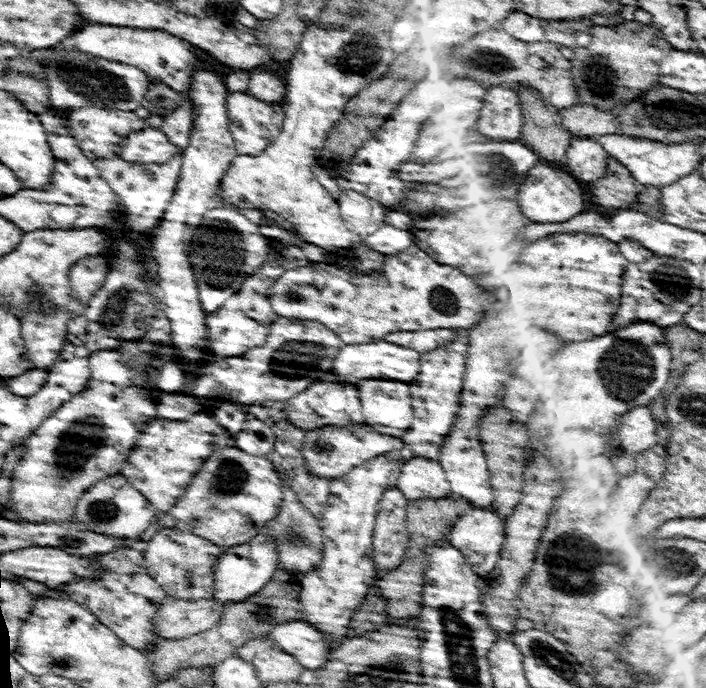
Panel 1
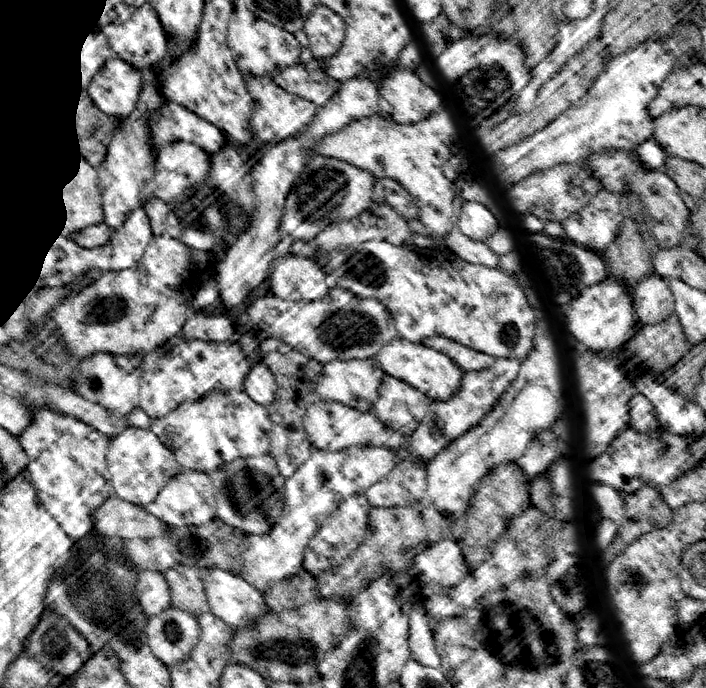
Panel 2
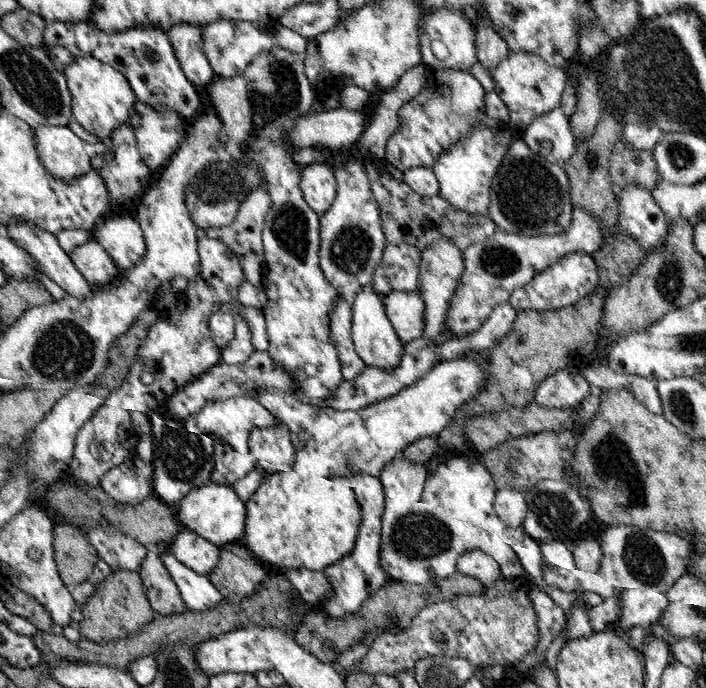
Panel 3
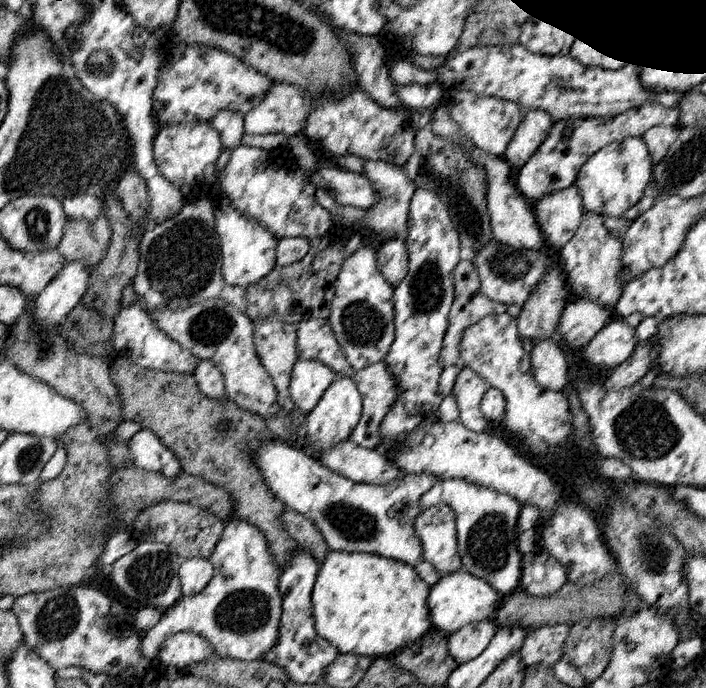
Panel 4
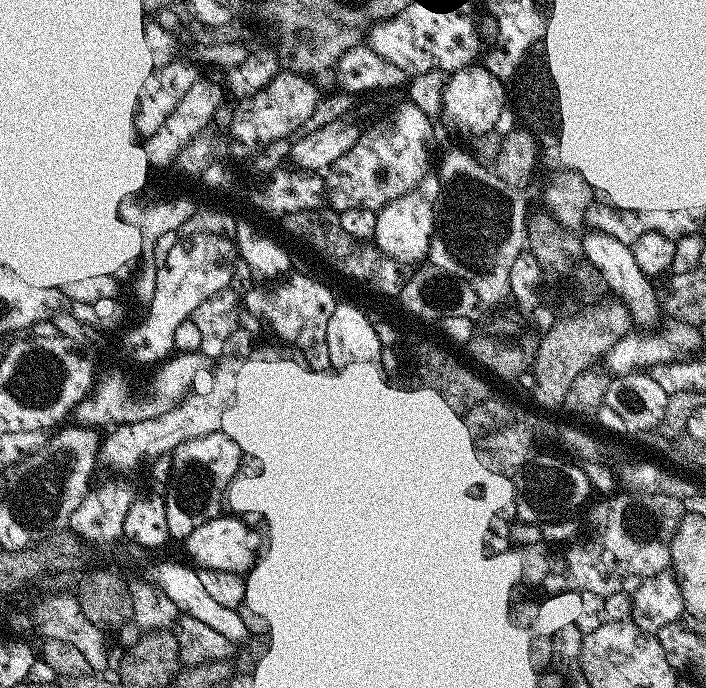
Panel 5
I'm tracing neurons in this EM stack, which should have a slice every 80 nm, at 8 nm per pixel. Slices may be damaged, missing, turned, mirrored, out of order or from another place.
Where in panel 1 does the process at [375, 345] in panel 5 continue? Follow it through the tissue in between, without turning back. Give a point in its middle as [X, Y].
[380, 358]

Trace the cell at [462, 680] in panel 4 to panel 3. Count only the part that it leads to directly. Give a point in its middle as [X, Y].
[198, 595]

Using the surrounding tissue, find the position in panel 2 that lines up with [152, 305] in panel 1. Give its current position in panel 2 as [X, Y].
[229, 219]

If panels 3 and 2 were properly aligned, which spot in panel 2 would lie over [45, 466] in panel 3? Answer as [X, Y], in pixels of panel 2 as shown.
[606, 133]

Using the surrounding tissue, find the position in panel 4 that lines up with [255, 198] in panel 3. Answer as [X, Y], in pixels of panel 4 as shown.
[456, 271]

